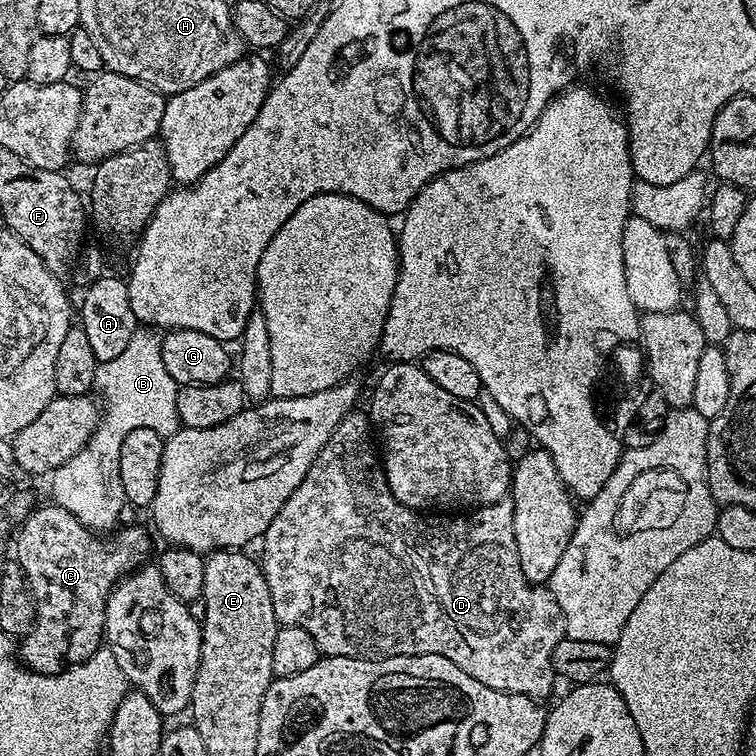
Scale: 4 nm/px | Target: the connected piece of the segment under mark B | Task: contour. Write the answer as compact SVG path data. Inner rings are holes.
M137 327L130 343L122 349L118 358L97 364L94 385L98 392L100 388L99 399L102 401L98 426L86 446L82 446L82 450L78 450L74 458L62 462L62 466L50 473L51 503L57 504L62 510L70 510L70 514L74 514L74 518L78 518L82 526L94 533L111 533L121 523L120 515L126 509L122 474L118 474L118 453L122 450L126 434L139 428L171 434L179 432L182 427L176 401L178 385L174 378L170 378L170 373L162 362L160 341L161 337L151 327Z

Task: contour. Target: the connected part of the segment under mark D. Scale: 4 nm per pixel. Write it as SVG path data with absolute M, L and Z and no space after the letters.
M353 410L340 419L330 442L314 458L306 478L286 498L282 510L270 522L262 537L264 560L262 567L266 586L270 586L270 602L274 602L274 614L281 625L302 626L318 646L324 656L358 656L379 658L382 656L421 656L422 654L442 654L450 658L458 670L466 670L470 678L478 678L482 686L502 690L510 694L524 694L532 700L547 701L552 692L552 683L558 680L552 669L551 659L554 648L566 637L562 606L554 598L551 587L529 584L526 574L522 574L522 562L518 562L518 542L514 542L514 502L510 498L485 508L471 509L467 514L425 514L423 511L407 508L390 490L384 477L384 465L374 443L374 428L367 411Z

